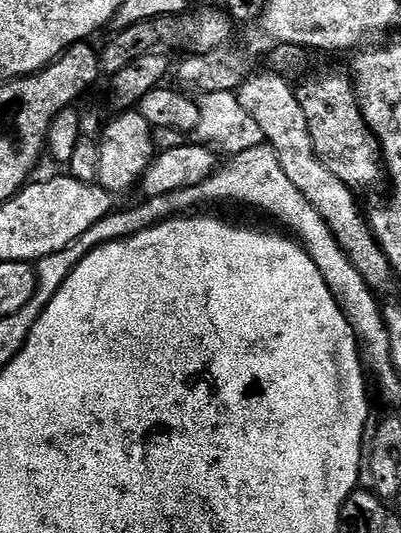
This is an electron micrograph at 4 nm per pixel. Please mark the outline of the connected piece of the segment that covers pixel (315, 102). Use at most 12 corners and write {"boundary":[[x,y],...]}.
{"boundary":[[346,74],[307,75],[295,96],[315,156],[346,187],[385,175]]}

